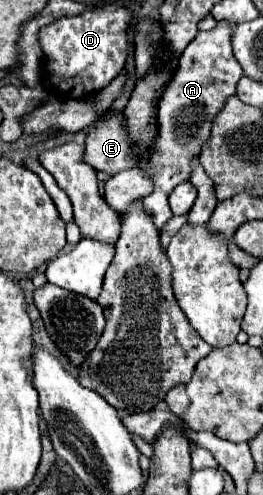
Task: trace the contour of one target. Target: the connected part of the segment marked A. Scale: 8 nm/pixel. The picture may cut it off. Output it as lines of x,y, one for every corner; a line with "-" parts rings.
220,19
216,21
214,29
200,31
196,39
180,55
180,65
160,99
160,133
156,137
156,147
152,151
154,167
150,169
150,175
154,179
154,191
142,199
144,211
150,215
152,223
158,229
162,229
168,223
168,219
172,219
172,211
168,207
168,193
190,177
190,159
200,153
200,147
210,137
212,117
218,113
224,101
236,93
236,83
244,75
242,67
232,55
232,27
232,23
224,23
224,19

